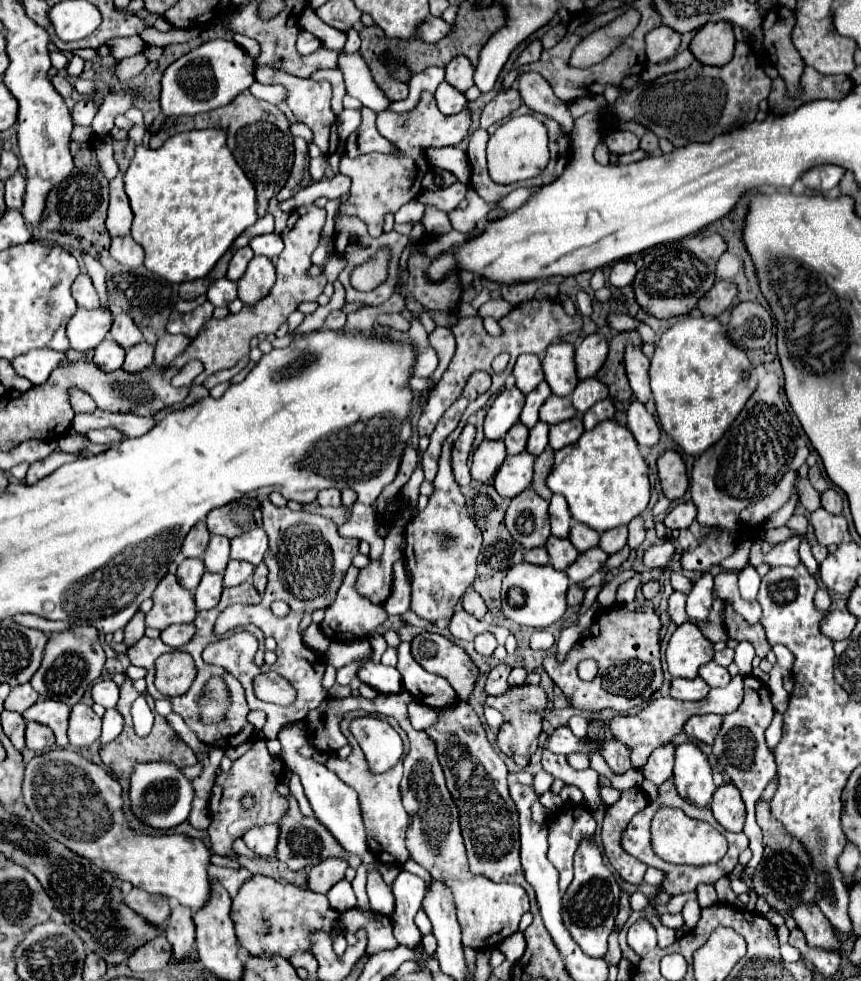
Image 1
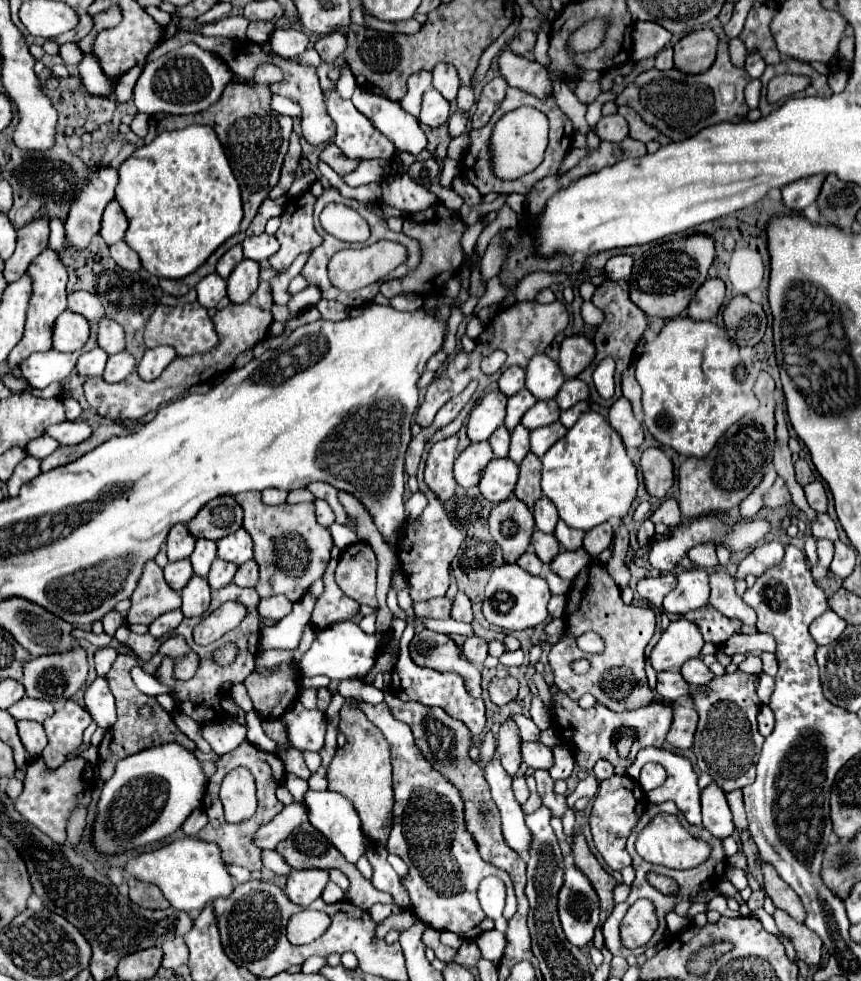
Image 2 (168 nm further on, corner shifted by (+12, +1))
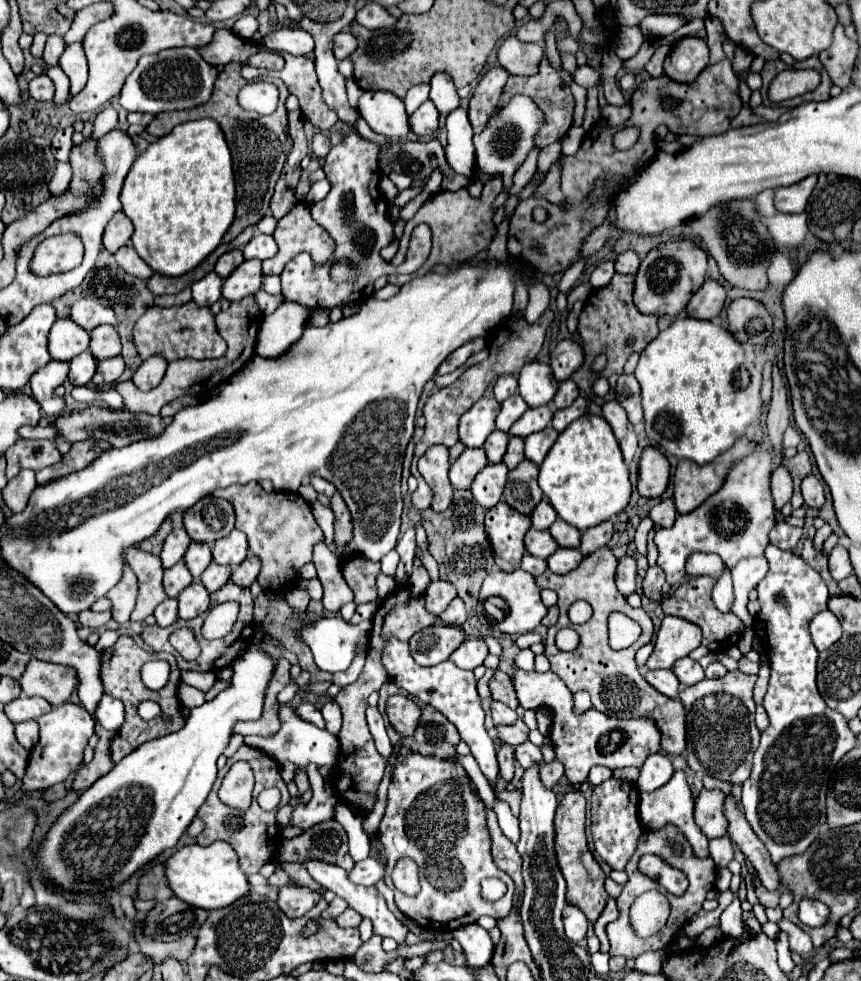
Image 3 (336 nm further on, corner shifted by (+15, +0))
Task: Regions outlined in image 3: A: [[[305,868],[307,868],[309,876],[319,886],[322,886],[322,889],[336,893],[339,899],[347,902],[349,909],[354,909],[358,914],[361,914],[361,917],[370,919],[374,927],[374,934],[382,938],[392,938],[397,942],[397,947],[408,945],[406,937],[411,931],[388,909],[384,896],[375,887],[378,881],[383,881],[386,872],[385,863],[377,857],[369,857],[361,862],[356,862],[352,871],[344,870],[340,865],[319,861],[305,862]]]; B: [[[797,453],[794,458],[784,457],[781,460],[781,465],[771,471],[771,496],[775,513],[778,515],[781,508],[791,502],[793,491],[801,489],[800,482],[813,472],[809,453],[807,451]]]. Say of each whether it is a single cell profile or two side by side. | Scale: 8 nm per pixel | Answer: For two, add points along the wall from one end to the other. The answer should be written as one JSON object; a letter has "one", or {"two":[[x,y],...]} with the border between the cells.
{"A":{"two":[[349,871],[347,875],[353,882],[374,887]]},"B":{"two":[[780,465],[787,470],[794,489]]}}

